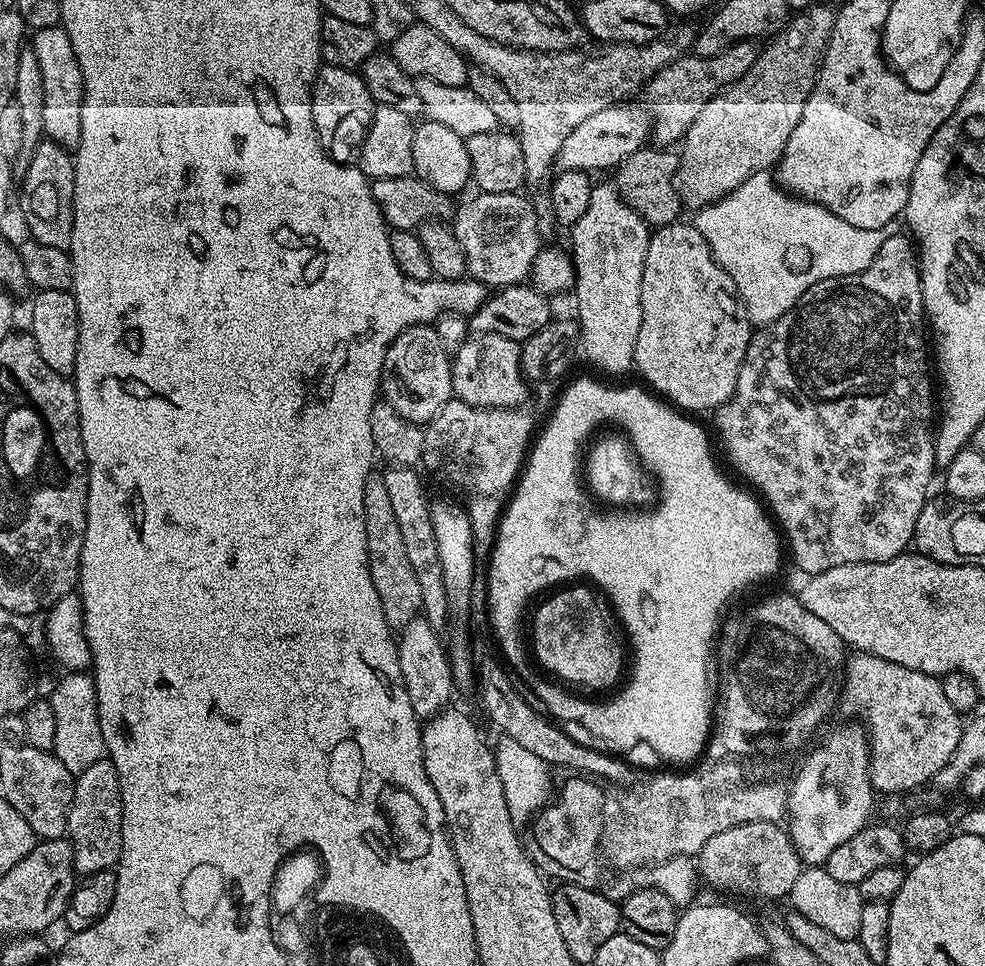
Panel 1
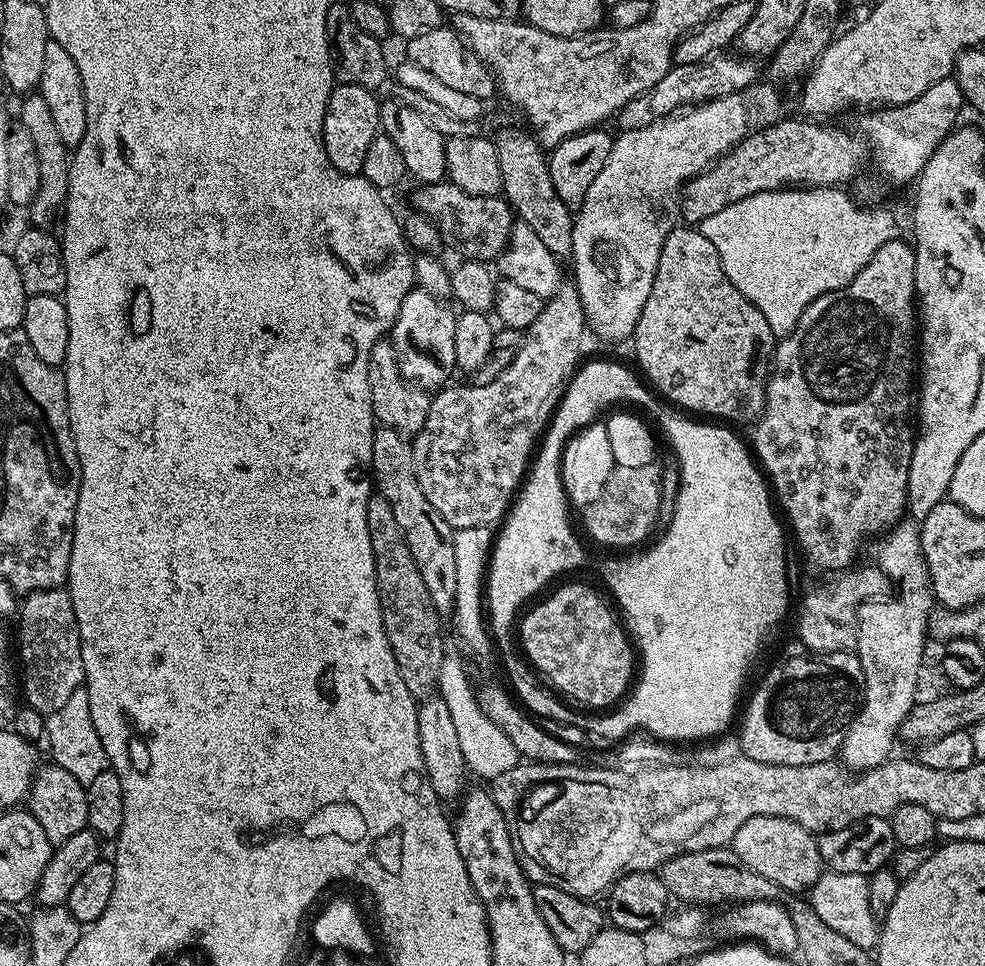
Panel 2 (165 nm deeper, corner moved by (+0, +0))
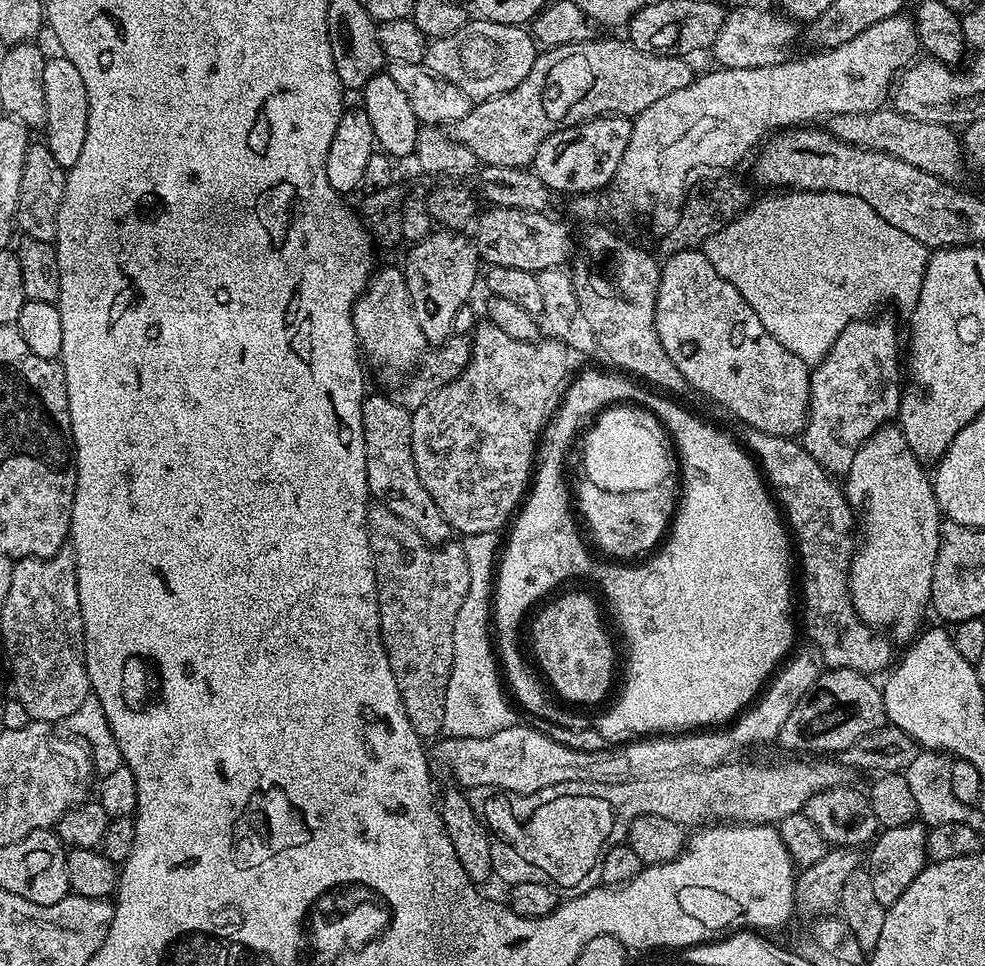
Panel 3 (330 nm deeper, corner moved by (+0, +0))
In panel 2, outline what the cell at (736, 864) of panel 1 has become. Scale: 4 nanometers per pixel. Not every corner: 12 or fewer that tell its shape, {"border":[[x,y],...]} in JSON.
{"border":[[750,818],[730,847],[788,894],[822,871],[817,837],[790,818]]}

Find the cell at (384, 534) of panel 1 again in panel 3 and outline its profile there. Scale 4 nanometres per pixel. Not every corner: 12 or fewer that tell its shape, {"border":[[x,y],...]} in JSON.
{"border":[[369,503],[380,641],[422,738],[444,732],[464,545]]}

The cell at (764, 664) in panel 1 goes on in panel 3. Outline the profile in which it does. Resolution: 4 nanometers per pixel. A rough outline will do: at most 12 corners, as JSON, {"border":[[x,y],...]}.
{"border":[[833,668],[790,710],[778,744],[839,754],[885,727],[871,675]]}

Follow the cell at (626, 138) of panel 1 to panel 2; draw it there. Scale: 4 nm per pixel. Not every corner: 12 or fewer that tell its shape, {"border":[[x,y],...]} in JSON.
{"border":[[743,54],[673,63],[620,109],[623,131],[679,108],[751,88],[759,59]]}

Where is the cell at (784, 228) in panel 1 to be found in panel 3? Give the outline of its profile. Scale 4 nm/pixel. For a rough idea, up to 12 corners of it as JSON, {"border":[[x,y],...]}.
{"border":[[788,190],[704,241],[815,366],[930,255],[850,194]]}

